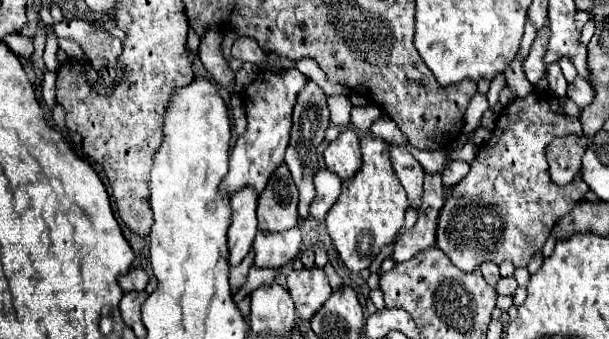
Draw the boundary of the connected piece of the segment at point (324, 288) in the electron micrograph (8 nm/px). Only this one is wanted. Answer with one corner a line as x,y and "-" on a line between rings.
317,266
313,270
305,268
301,272
293,270
287,276
287,288
289,288
289,294
293,296
295,310
303,322
309,322
333,292
325,272

